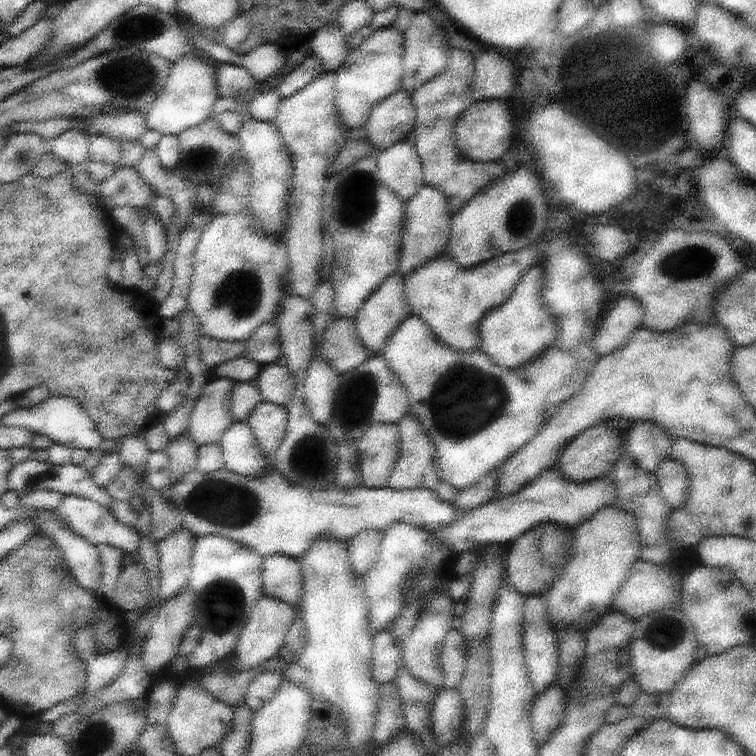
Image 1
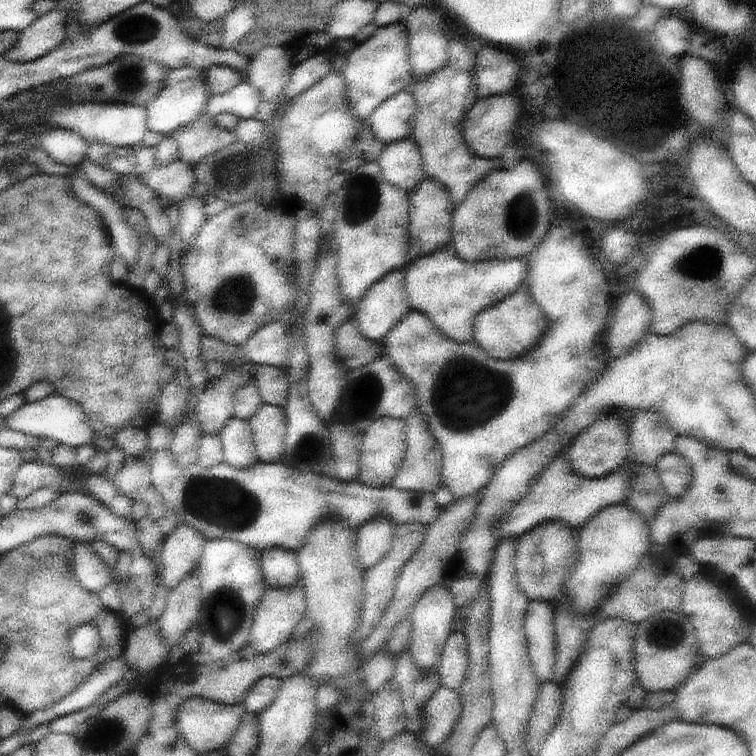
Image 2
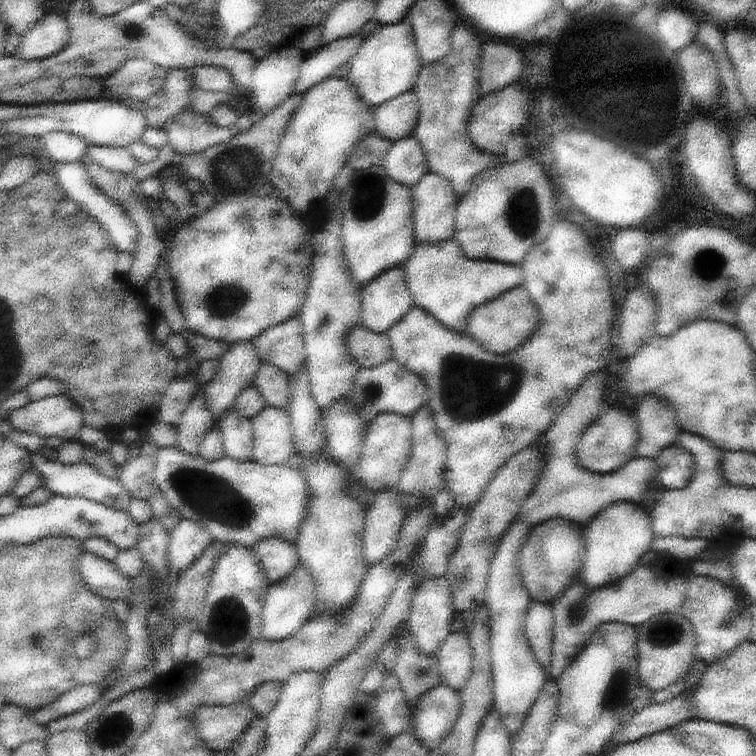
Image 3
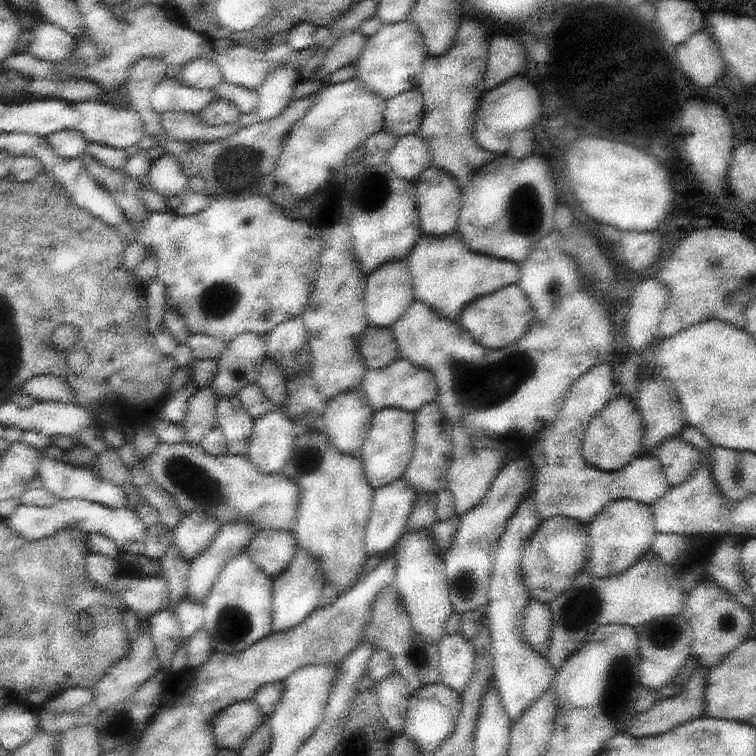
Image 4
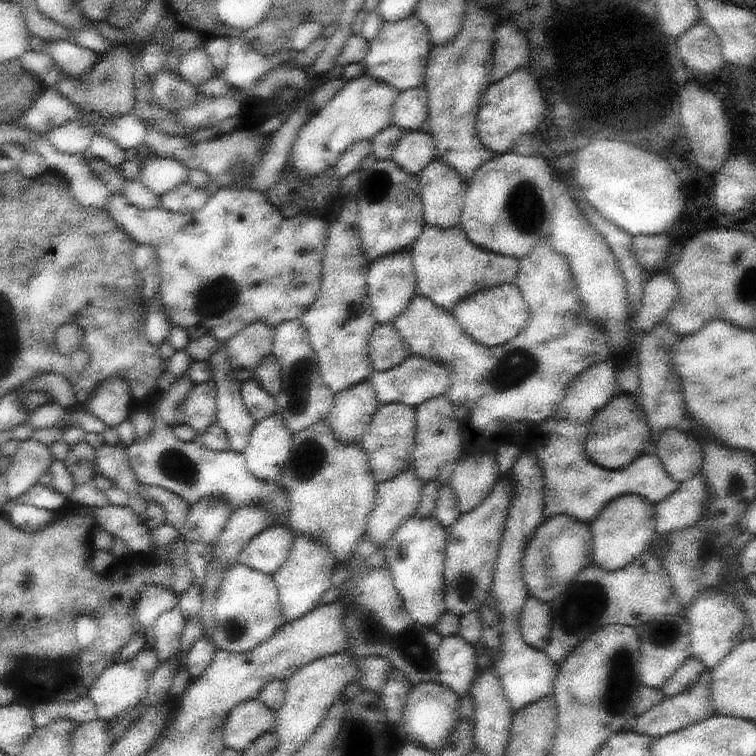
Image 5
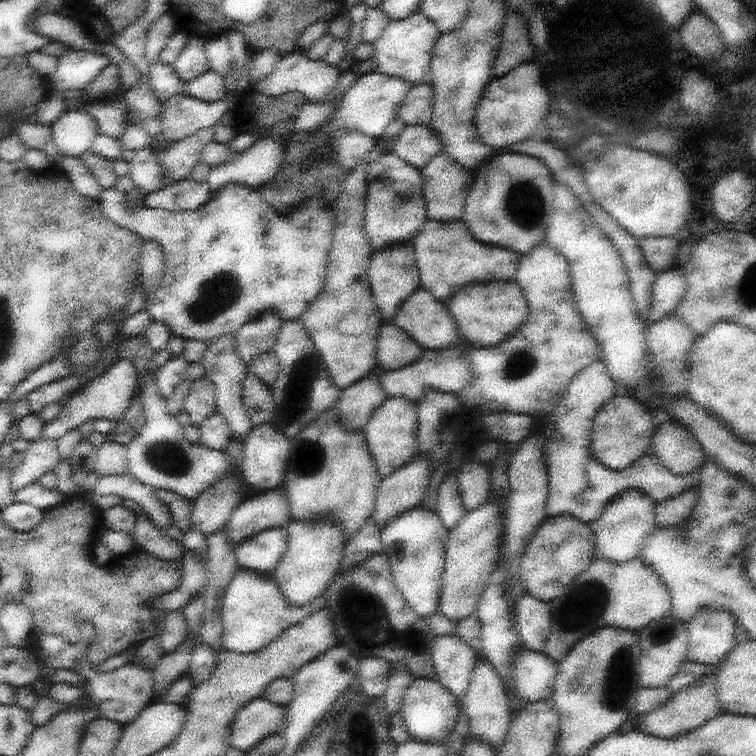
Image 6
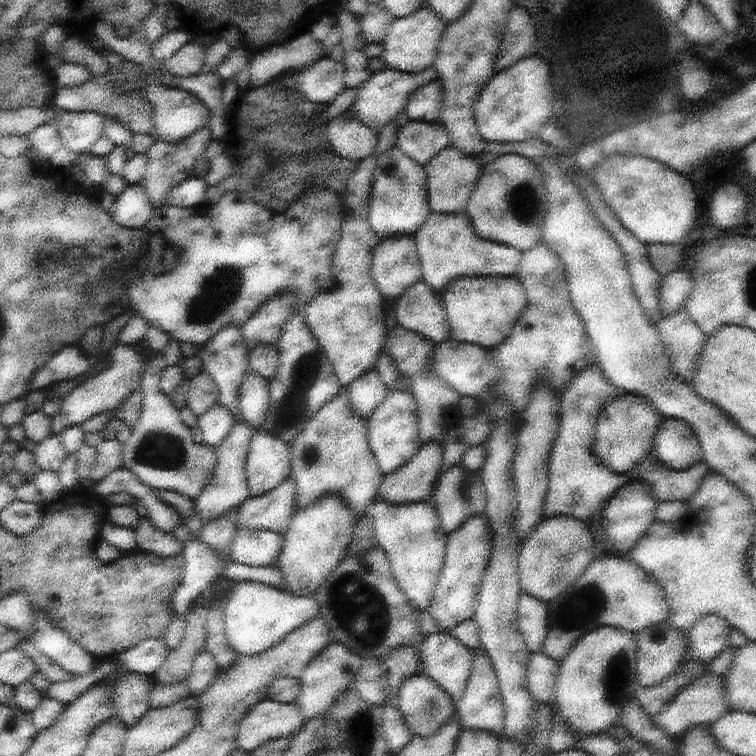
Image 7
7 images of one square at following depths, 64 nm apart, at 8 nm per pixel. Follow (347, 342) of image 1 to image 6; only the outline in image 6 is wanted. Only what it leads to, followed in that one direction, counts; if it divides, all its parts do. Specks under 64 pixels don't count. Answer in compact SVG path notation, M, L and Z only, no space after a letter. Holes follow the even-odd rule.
M391 320L381 328L377 342L377 368L387 372L395 372L405 366L413 366L413 362L425 350L413 342L413 338L395 326Z

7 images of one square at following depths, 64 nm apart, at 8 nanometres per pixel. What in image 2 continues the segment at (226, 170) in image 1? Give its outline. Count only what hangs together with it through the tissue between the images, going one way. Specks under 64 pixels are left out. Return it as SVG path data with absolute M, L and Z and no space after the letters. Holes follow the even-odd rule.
M207 114L203 118L197 116L197 120L175 130L171 138L175 138L179 144L179 160L195 168L201 160L207 160L215 152L221 152L237 142L237 132L223 130L217 120Z

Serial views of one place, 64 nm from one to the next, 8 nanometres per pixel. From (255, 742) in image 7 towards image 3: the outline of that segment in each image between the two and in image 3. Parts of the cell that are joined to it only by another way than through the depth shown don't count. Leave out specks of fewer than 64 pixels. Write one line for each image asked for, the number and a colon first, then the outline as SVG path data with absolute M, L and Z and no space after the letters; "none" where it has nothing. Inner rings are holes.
3: M241 702L235 706L217 706L217 708L199 708L197 712L197 734L207 740L209 748L217 754L235 752L251 728L251 724L259 718L253 704Z
4: M239 702L219 712L215 718L215 736L221 750L241 752L249 736L259 730L259 726L269 720L255 702Z
5: M243 702L227 716L227 728L223 732L229 750L245 752L265 732L275 732L277 710L267 708L263 702Z
6: M253 700L245 704L231 726L231 748L241 750L243 754L251 752L267 736L283 734L287 726L287 708L277 706L269 700Z

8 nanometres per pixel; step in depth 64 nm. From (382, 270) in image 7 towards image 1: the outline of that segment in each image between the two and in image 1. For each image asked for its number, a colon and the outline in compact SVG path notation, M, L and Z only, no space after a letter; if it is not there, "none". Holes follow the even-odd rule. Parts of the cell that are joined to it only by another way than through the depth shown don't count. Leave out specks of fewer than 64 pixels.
1: M395 274L395 276L389 276L385 284L381 284L381 288L375 290L371 300L367 300L367 304L363 304L361 312L355 316L357 332L365 348L371 350L371 354L381 356L385 352L387 340L391 340L391 336L401 328L401 324L411 316L413 316L413 310L407 298L407 278L403 274Z
2: M397 270L397 272L389 272L381 282L369 288L369 292L361 298L359 306L355 306L355 320L359 320L365 338L385 344L387 336L391 336L391 330L395 330L395 326L401 324L411 312L413 312L413 304L407 292L407 272Z
3: M389 268L377 280L363 286L363 318L365 328L379 334L387 334L395 324L399 324L411 310L413 294L407 282L407 270Z
4: M391 260L371 272L367 280L367 322L377 328L393 328L397 320L403 320L415 304L415 288L411 278L409 260Z
5: M397 252L391 256L377 258L369 270L369 302L371 302L371 312L375 316L375 322L379 324L393 324L403 312L407 312L411 300L419 296L417 292L417 276L415 276L415 264L411 252Z
6: M397 244L397 246L389 246L385 250L379 250L375 254L375 260L371 262L369 276L371 276L371 288L375 294L375 300L383 312L383 316L387 316L387 320L393 322L393 318L401 310L403 302L413 292L419 292L419 288L421 288L419 264L415 262L415 246L413 244Z

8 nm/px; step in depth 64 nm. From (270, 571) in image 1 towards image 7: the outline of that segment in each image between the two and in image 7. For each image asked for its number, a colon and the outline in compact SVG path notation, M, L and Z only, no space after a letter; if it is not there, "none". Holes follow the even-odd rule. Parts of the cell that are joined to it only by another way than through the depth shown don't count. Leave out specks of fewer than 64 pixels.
2: M267 548L263 550L263 576L267 588L293 588L303 582L299 552L287 548Z
3: M265 538L253 550L261 556L261 564L267 570L271 584L293 576L295 568L301 564L299 546L285 538Z
4: M263 530L253 538L247 554L255 560L259 568L263 568L269 578L277 580L291 566L297 550L299 544L295 532Z
5: M269 526L259 536L255 536L243 554L239 554L239 562L275 576L275 572L287 564L295 544L295 532L289 526Z
6: M289 528L265 530L257 536L243 540L237 550L237 564L243 570L253 570L265 576L271 576L279 562L283 560L289 544Z
7: M237 528L231 546L231 558L237 564L253 568L271 568L281 558L285 548L285 534L273 530Z

